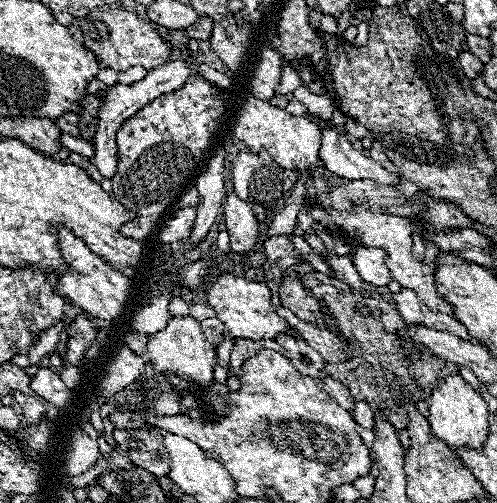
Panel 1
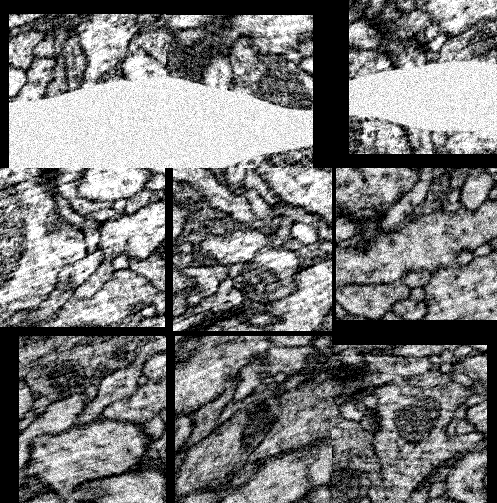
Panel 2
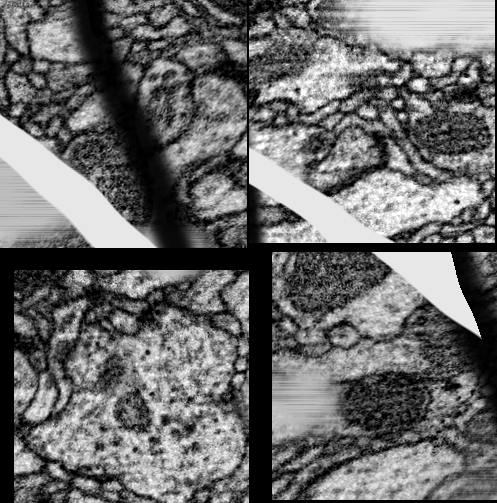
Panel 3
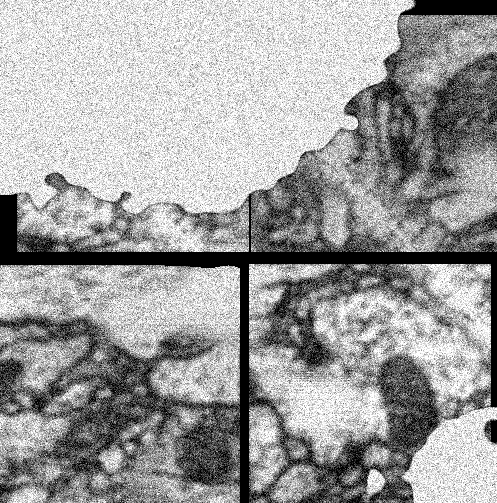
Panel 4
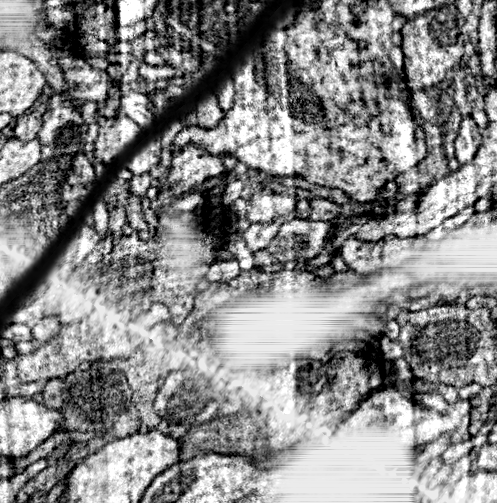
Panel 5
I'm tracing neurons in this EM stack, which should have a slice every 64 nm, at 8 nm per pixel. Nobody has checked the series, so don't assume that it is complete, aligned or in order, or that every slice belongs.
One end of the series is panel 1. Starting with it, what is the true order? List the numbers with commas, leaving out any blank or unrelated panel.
1, 2, 4, 5, 3

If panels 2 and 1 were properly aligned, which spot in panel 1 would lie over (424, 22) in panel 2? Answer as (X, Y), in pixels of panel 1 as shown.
(82, 92)

